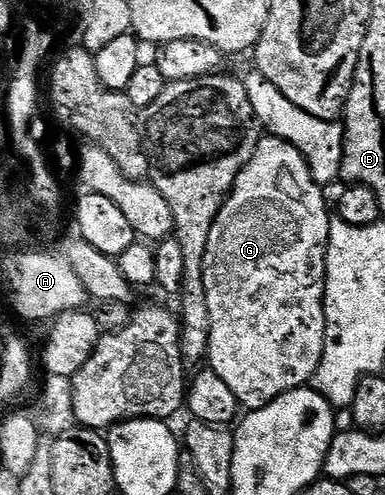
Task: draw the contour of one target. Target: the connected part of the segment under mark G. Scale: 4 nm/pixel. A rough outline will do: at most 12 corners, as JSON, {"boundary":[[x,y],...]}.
{"boundary":[[263,135],[202,259],[209,371],[243,409],[324,354],[331,213]]}

